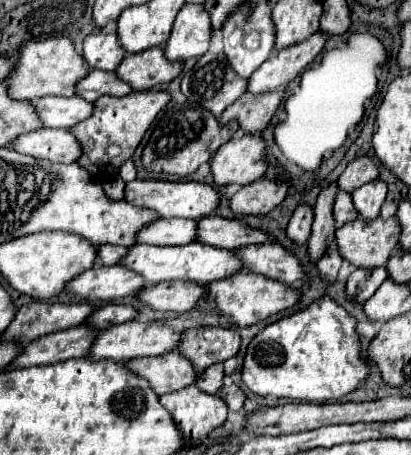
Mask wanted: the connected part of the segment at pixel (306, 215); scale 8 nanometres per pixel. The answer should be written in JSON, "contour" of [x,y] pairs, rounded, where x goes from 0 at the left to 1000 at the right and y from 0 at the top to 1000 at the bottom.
{"contour":[[[725,453],[715,462],[715,475],[706,479],[696,497],[696,519],[715,536],[745,536],[754,523],[754,497],[759,497],[759,457],[754,453]]]}

